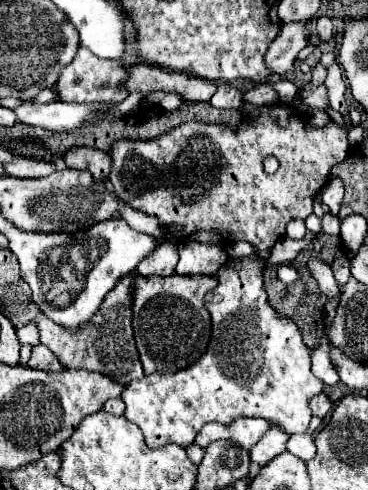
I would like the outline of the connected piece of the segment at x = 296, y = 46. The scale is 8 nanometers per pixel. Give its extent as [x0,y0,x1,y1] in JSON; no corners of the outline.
[264,25,310,75]

